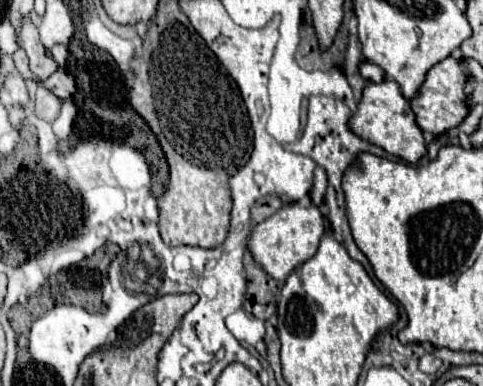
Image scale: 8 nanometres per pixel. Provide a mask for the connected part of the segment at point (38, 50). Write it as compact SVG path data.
M26 19L22 25L22 45L26 49L26 55L29 59L30 71L40 79L48 79L56 69L56 61L48 55L48 51L44 49L44 45L38 39L38 29Z

